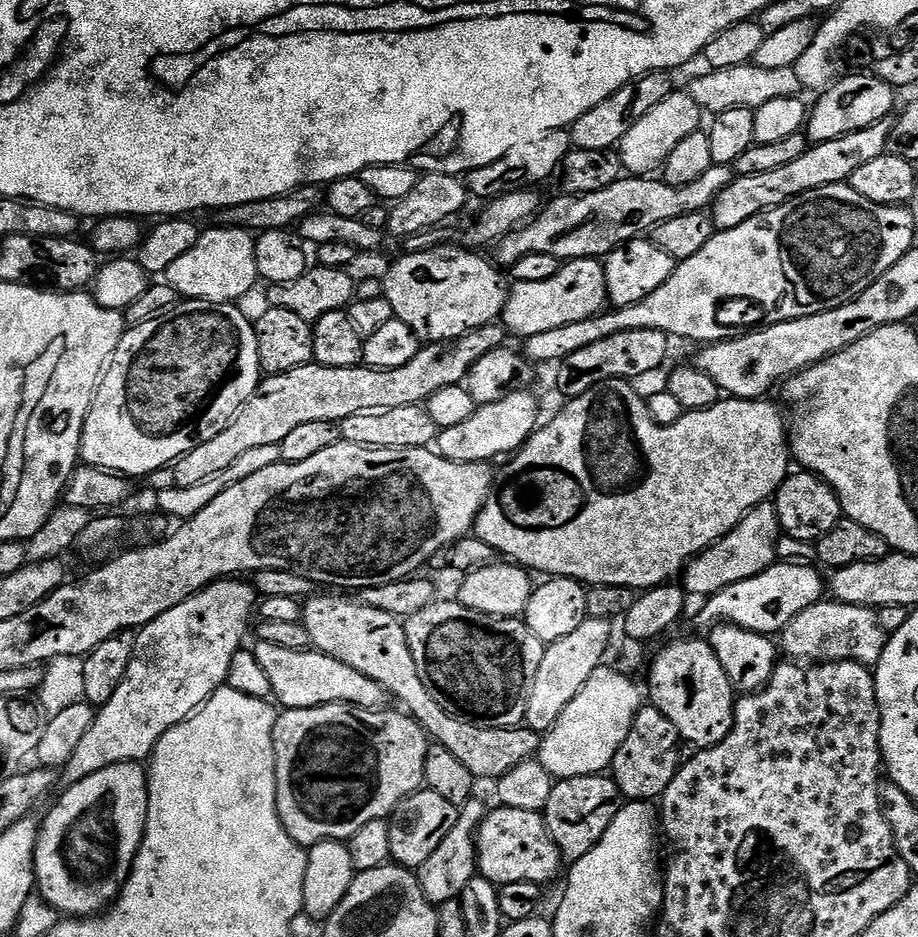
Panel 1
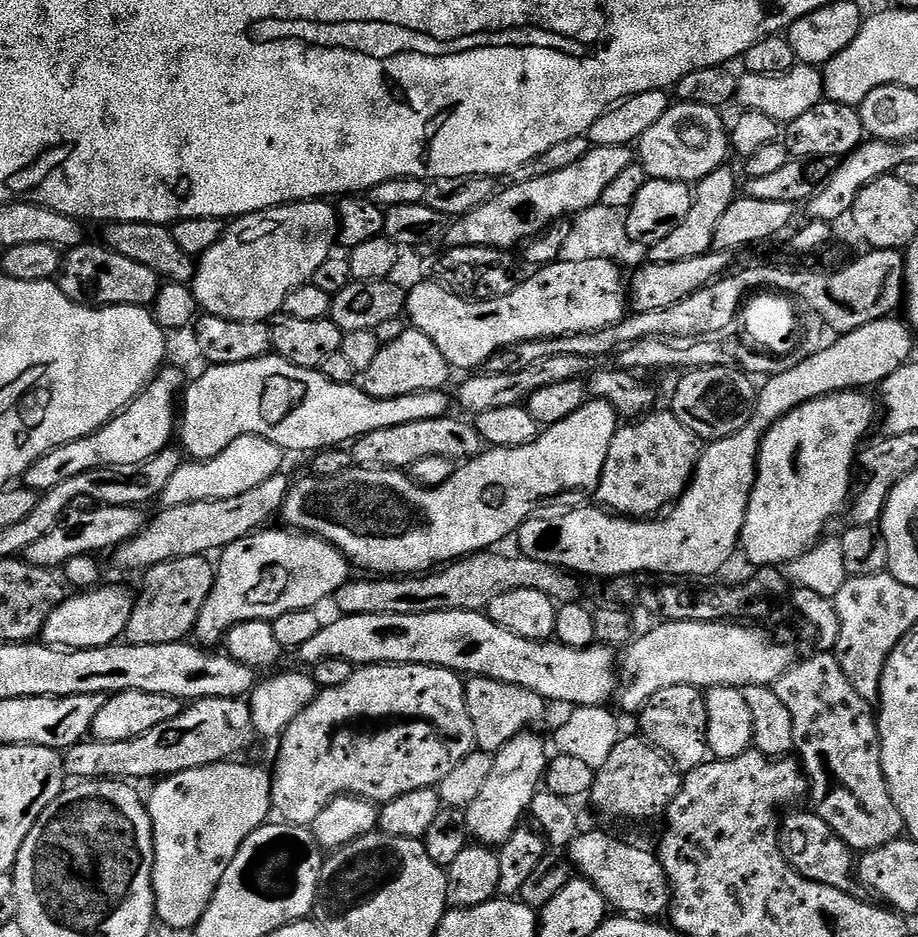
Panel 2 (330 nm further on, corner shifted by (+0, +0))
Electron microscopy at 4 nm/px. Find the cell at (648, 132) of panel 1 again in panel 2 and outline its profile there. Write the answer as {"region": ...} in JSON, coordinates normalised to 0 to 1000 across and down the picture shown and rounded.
{"region":[[[733,110],[708,139],[695,150],[695,173],[702,179],[702,185],[712,192],[737,192],[751,199],[758,193],[769,190],[782,179],[790,178],[792,166],[795,166],[795,141],[791,136],[791,128],[784,125],[785,121],[773,113],[764,111]]]}

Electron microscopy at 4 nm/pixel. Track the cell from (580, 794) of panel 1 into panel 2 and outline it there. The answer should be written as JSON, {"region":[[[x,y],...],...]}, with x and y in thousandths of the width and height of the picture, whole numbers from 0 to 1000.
{"region":[[[696,783],[690,785],[681,784],[664,800],[664,809],[660,809],[660,818],[656,818],[648,825],[646,839],[643,844],[645,858],[654,867],[662,871],[676,871],[680,875],[706,875],[709,871],[727,868],[730,856],[741,842],[743,825],[718,798],[715,798],[708,791]]]}

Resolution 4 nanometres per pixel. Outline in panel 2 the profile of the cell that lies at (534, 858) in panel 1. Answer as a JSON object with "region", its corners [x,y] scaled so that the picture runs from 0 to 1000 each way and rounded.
{"region":[[[633,887],[623,895],[623,900],[617,906],[618,917],[624,927],[635,938],[644,941],[656,954],[656,958],[662,964],[663,970],[672,974],[690,980],[719,980],[727,974],[728,965],[732,961],[732,951],[728,945],[725,933],[719,923],[719,915],[714,908],[705,909],[693,901],[683,901],[662,888],[639,888]]]}

